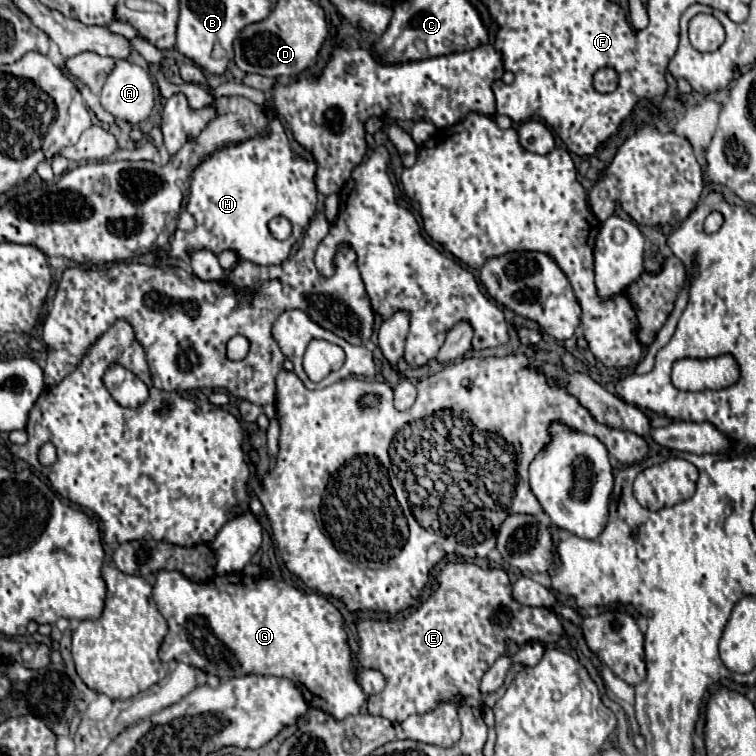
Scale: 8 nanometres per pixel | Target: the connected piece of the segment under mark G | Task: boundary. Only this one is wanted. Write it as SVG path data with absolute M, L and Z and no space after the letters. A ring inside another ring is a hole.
M166 570L158 572L152 598L170 628L160 647L160 660L176 660L196 666L220 680L248 674L288 678L296 684L296 688L300 688L304 700L312 708L328 712L338 722L360 712L366 694L358 684L358 672L352 664L352 650L342 628L342 614L328 598L314 592L306 596L284 580L226 574L214 576L208 582L190 582L184 574Z

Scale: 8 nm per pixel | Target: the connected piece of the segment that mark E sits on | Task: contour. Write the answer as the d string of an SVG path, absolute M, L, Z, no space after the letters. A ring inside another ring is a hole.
M462 562L462 564L446 564L446 568L438 574L436 592L426 602L422 602L420 608L412 610L408 618L374 620L374 622L360 620L358 634L360 634L360 650L358 650L360 664L364 668L378 670L386 680L386 686L380 694L368 696L368 712L374 716L388 718L390 722L402 722L412 714L424 714L434 710L438 702L456 702L456 698L460 698L460 704L468 704L476 708L494 706L500 692L482 694L480 680L488 672L488 668L496 662L496 658L506 654L508 644L518 644L528 640L554 644L562 638L564 626L552 610L530 608L512 600L512 586L502 568L482 570L476 564ZM502 606L508 606L510 612L514 614L512 622L508 626L490 624L490 616Z

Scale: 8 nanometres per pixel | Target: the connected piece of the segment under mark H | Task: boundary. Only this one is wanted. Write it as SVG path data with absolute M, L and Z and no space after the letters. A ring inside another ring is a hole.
M278 118L270 122L268 136L240 142L238 146L226 146L214 152L194 174L190 176L190 196L186 210L194 216L194 232L178 230L164 256L186 260L190 250L208 248L214 254L222 250L234 250L238 258L258 265L278 265L290 256L290 248L304 234L310 218L316 212L318 192L314 190L314 162L294 158L284 126ZM284 216L292 222L292 236L284 242L272 238L268 232L268 220Z

